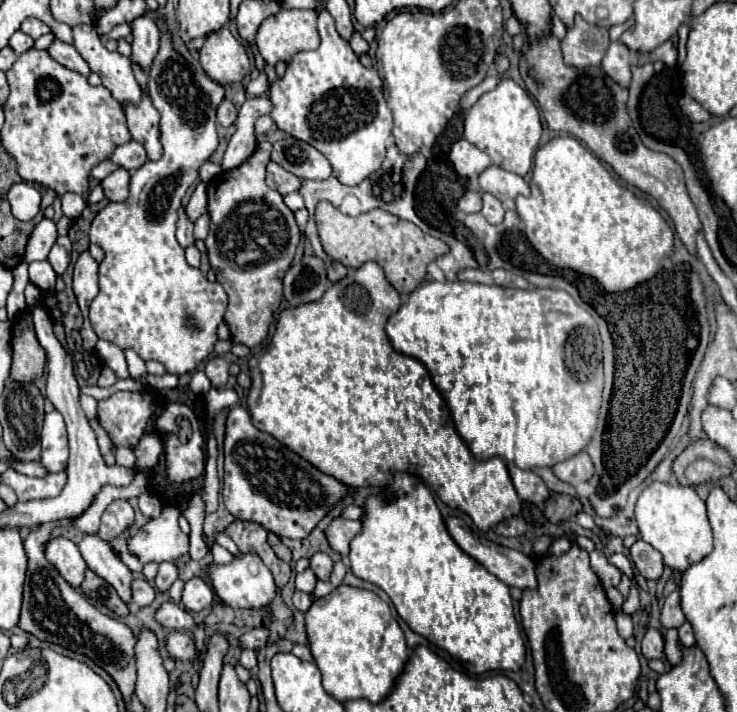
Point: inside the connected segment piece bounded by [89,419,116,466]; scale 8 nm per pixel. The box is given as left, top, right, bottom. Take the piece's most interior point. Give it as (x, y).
(107, 449)

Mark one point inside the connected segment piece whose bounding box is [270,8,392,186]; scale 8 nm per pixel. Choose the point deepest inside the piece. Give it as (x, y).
(327, 98)

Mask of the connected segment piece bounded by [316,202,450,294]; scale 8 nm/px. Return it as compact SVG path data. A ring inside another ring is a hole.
M320 202L320 206L316 208L316 226L318 226L318 236L324 246L324 252L330 258L342 262L346 268L352 270L360 268L368 260L378 262L386 270L388 282L400 294L414 292L426 278L426 266L434 262L438 256L450 252L450 248L442 240L424 234L418 226L400 220L378 208L352 218L342 214L330 202Z

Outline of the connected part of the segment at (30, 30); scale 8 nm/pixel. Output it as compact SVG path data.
M26 18L24 22L22 22L22 26L20 26L20 30L24 32L24 34L28 34L28 36L32 36L34 40L38 40L42 34L46 34L46 32L50 32L50 26L46 26L42 20L38 20L38 18Z

